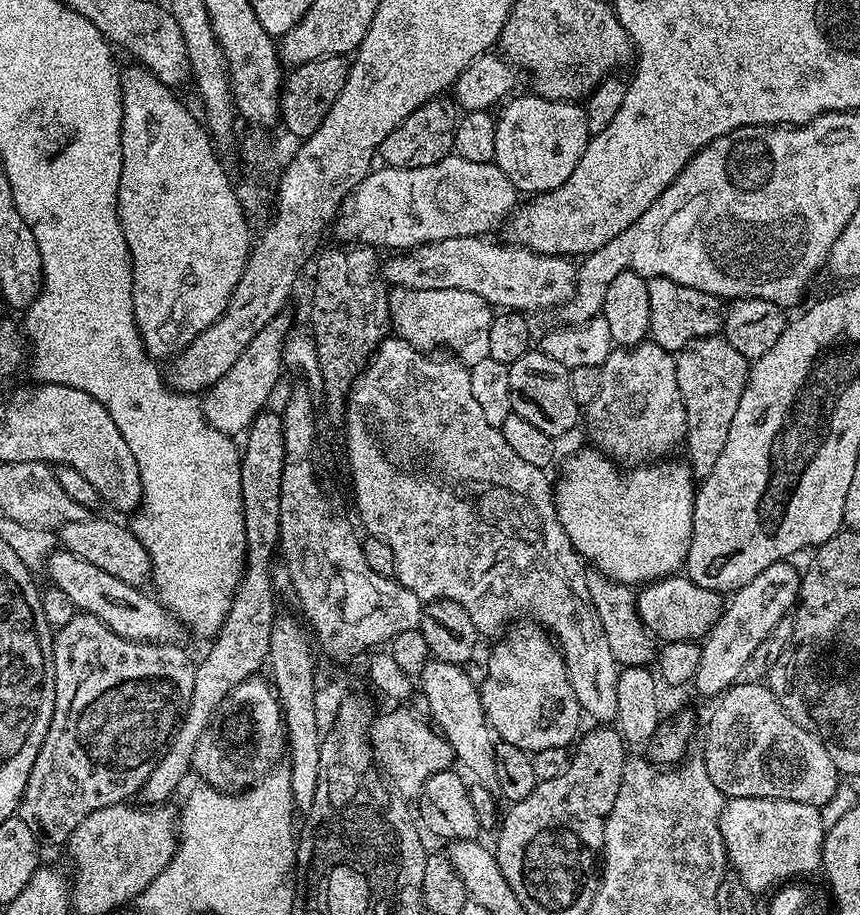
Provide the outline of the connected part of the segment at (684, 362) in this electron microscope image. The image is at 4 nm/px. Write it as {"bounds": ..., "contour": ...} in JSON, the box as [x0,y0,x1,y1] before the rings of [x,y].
{"bounds":[676,334,749,478],"contour":[[[720,334],[695,340],[676,356],[678,390],[688,419],[686,460],[693,477],[703,478],[714,470],[714,462],[718,462],[722,446],[726,446],[726,434],[730,434],[734,413],[738,410],[738,398],[742,398],[742,390],[748,381],[749,367],[747,358],[738,354],[738,350],[734,350],[734,346],[730,346],[730,342]]]}

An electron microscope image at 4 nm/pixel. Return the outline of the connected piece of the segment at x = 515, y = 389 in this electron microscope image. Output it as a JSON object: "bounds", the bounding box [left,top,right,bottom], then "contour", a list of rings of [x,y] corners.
{"bounds":[508,350,582,438],"contour":[[[528,350],[508,365],[508,373],[512,411],[526,418],[526,422],[538,426],[538,430],[553,438],[561,438],[582,420],[582,405],[574,402],[574,393],[570,391],[570,369],[562,366],[562,362],[554,362],[554,358],[545,352]]]}

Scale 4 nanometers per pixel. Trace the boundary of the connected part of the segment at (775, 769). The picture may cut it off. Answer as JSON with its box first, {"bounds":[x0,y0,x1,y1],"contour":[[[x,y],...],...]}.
{"bounds":[702,682,838,809],"contour":[[[737,682],[715,701],[716,709],[708,720],[708,733],[704,736],[702,759],[710,782],[718,786],[725,798],[770,798],[771,800],[789,800],[806,802],[815,808],[823,809],[838,783],[838,773],[826,746],[814,734],[802,730],[786,710],[774,698],[767,683],[744,684]]]}

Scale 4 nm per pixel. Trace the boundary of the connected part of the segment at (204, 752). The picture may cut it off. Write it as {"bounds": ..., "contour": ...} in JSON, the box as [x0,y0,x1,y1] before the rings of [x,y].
{"bounds":[191,674,285,794],"contour":[[[255,674],[234,686],[221,702],[214,726],[198,738],[191,771],[195,775],[197,772],[205,785],[220,792],[235,794],[251,788],[264,777],[272,775],[285,755],[284,714],[273,685],[262,677]]]}

